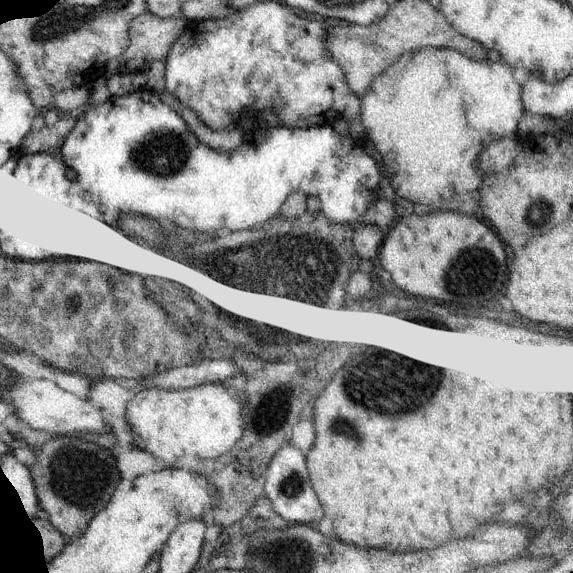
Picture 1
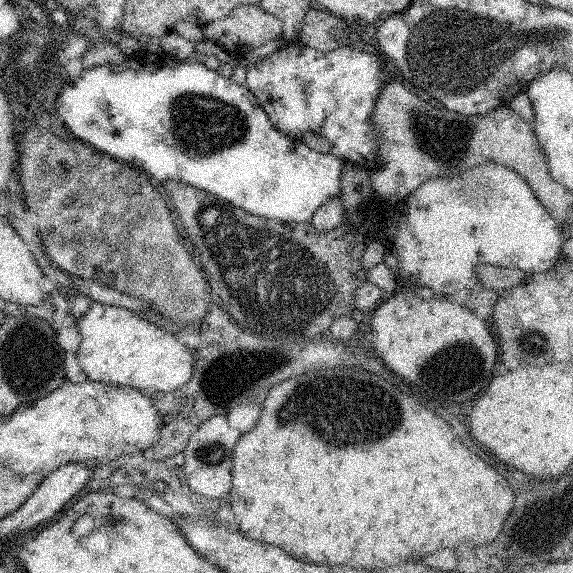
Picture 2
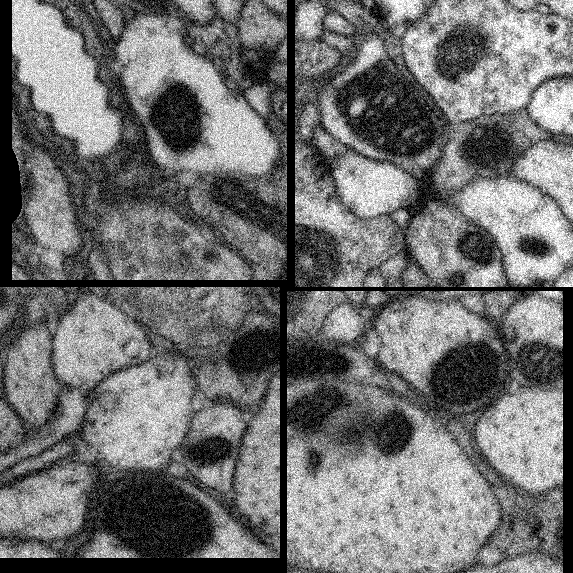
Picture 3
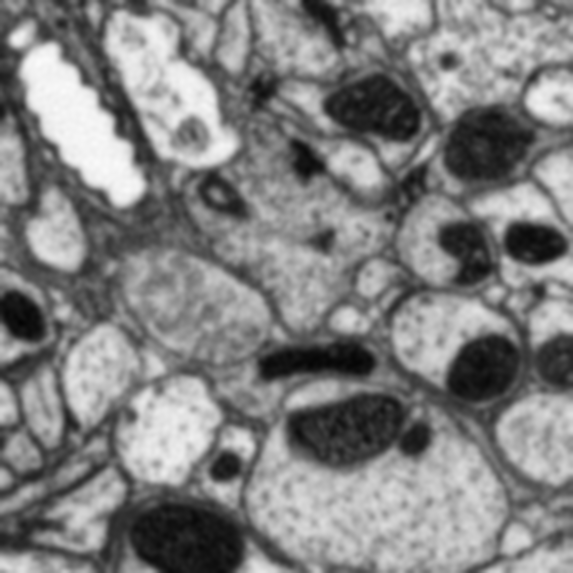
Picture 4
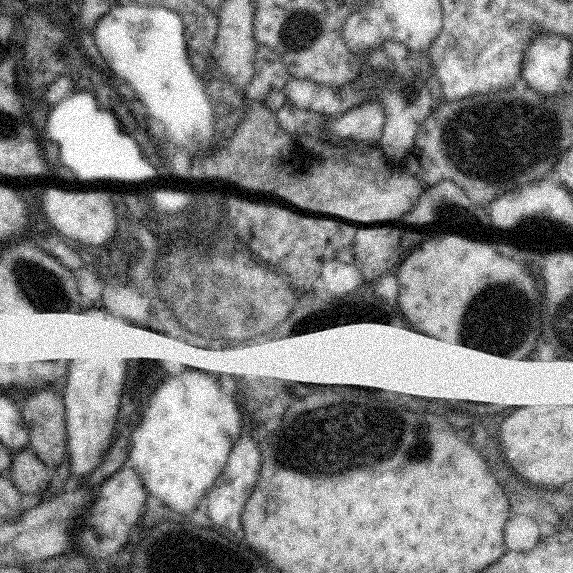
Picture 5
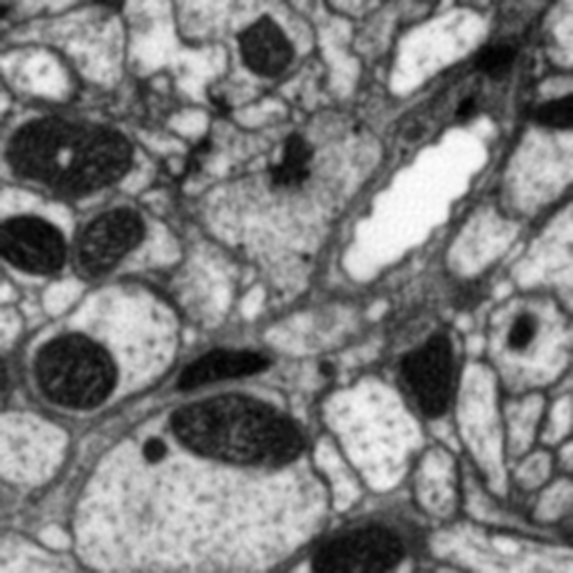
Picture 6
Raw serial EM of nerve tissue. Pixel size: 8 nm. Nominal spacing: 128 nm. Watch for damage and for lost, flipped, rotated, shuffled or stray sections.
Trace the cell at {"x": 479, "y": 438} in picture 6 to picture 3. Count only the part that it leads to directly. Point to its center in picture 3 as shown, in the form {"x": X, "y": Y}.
{"x": 93, "y": 338}

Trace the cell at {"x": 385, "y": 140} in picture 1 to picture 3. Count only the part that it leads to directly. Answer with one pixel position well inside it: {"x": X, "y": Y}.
{"x": 536, "y": 243}

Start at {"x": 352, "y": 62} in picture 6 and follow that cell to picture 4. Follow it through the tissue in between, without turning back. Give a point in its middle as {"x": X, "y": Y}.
{"x": 235, "y": 44}

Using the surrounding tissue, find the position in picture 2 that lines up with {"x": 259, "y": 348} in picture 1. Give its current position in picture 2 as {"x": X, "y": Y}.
{"x": 245, "y": 318}

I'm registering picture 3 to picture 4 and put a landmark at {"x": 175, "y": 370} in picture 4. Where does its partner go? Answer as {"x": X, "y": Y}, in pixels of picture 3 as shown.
{"x": 168, "y": 354}

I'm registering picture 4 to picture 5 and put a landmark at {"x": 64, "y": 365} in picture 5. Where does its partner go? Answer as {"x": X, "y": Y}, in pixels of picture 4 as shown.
{"x": 66, "y": 360}

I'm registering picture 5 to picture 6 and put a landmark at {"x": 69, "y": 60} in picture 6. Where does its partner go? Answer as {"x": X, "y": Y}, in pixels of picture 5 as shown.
{"x": 501, "y": 39}

